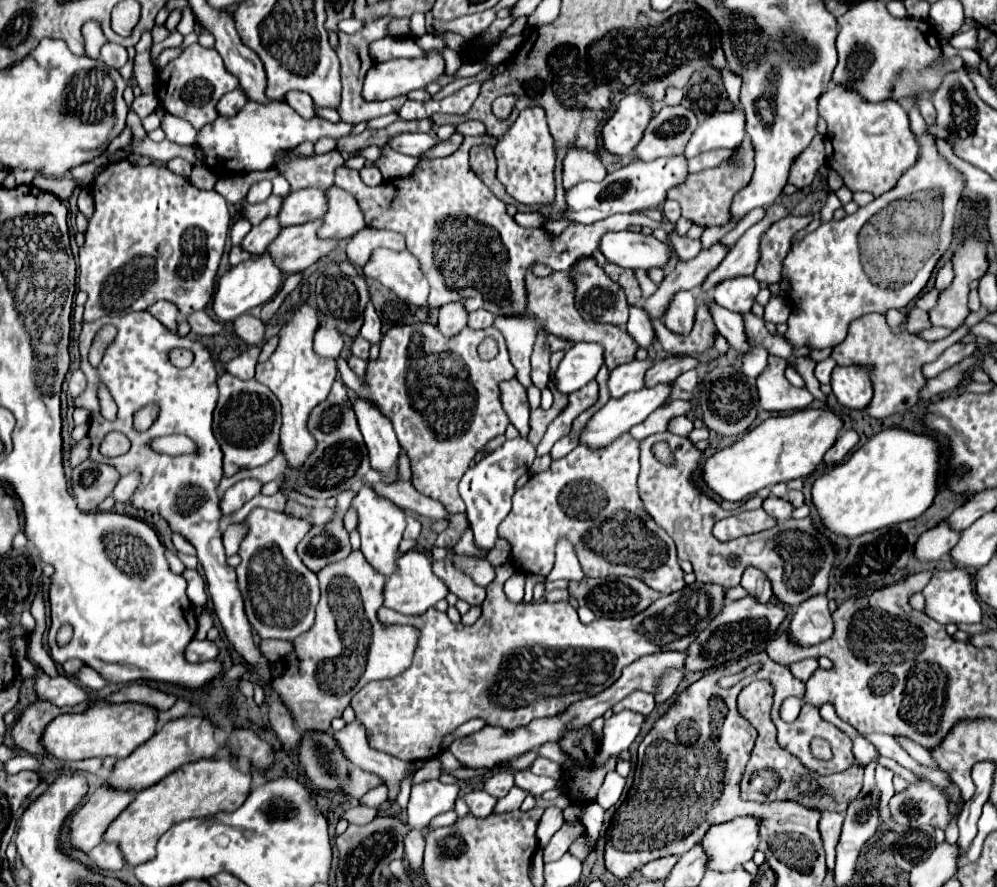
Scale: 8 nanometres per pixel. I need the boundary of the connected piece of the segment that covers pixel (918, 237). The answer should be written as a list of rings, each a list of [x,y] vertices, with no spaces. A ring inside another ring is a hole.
[[[914,104],[908,106],[908,116],[910,116],[912,132],[916,132],[918,142],[922,146],[922,158],[910,170],[904,172],[896,188],[884,192],[884,196],[878,196],[872,204],[858,208],[852,216],[844,216],[842,220],[830,220],[818,226],[818,230],[808,234],[800,244],[792,246],[792,250],[788,252],[784,260],[782,276],[790,278],[790,284],[792,284],[790,302],[794,304],[794,310],[796,310],[790,314],[788,330],[784,336],[796,348],[804,344],[810,344],[812,348],[836,346],[846,338],[848,324],[854,318],[860,318],[870,312],[886,314],[890,306],[898,310],[904,308],[926,286],[932,268],[950,246],[952,228],[958,214],[958,200],[964,190],[964,178],[938,154],[936,142],[928,134],[928,126]],[[866,224],[872,226],[872,234],[864,236],[864,240],[866,240],[866,246],[872,246],[872,250],[866,250],[866,258],[862,262],[858,238]]]

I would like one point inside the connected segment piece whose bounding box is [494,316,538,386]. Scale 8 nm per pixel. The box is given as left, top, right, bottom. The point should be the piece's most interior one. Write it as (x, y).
(520, 335)

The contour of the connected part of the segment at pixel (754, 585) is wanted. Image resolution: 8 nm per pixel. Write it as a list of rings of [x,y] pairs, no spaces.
[[[748,568],[742,576],[740,582],[752,596],[756,596],[760,602],[768,602],[772,598],[772,586],[768,584],[768,576],[764,576],[764,572],[760,572],[758,568]]]

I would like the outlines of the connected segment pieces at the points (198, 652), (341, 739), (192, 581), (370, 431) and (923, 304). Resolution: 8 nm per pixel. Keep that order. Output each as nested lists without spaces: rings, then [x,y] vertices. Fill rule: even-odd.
[[[192,640],[184,650],[184,658],[188,662],[206,662],[218,656],[218,648],[210,640]]]
[[[356,720],[352,724],[344,726],[340,732],[334,732],[332,736],[336,736],[336,742],[340,744],[340,750],[344,752],[344,756],[348,756],[350,764],[354,764],[366,772],[374,772],[386,780],[386,786],[390,790],[390,794],[388,794],[390,802],[396,800],[398,784],[404,778],[408,766],[414,766],[414,768],[422,766],[422,762],[404,762],[390,754],[372,750],[364,736],[364,726],[358,724]]]
[[[184,570],[182,576],[188,582],[186,594],[188,594],[190,602],[198,604],[198,606],[204,606],[206,604],[206,586],[204,586],[204,578],[200,576],[200,572],[198,570]]]
[[[354,398],[352,410],[356,414],[358,428],[368,446],[372,468],[382,476],[384,482],[394,482],[400,446],[398,446],[392,422],[384,414],[380,414],[372,404],[360,398]]]
[[[932,289],[926,292],[923,296],[919,297],[915,303],[918,308],[927,313],[934,308],[938,300],[939,292],[937,289]]]

